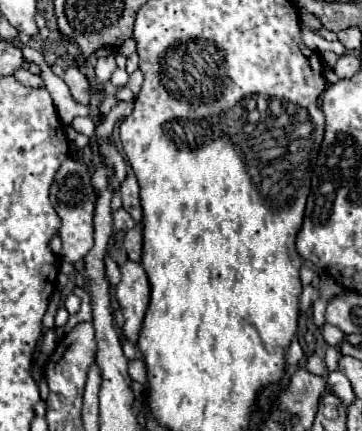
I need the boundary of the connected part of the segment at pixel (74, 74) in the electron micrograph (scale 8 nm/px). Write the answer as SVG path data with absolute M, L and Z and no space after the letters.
M69 67L69 69L65 71L63 81L69 85L69 89L71 89L75 101L79 101L79 103L83 103L83 105L89 105L91 95L93 95L93 89L91 89L91 83L87 81L87 77L85 77L77 67Z

